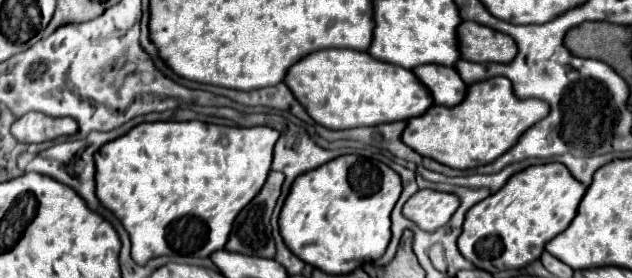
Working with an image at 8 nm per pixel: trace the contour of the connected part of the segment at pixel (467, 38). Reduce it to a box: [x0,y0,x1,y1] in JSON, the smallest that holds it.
[456,22,516,62]

